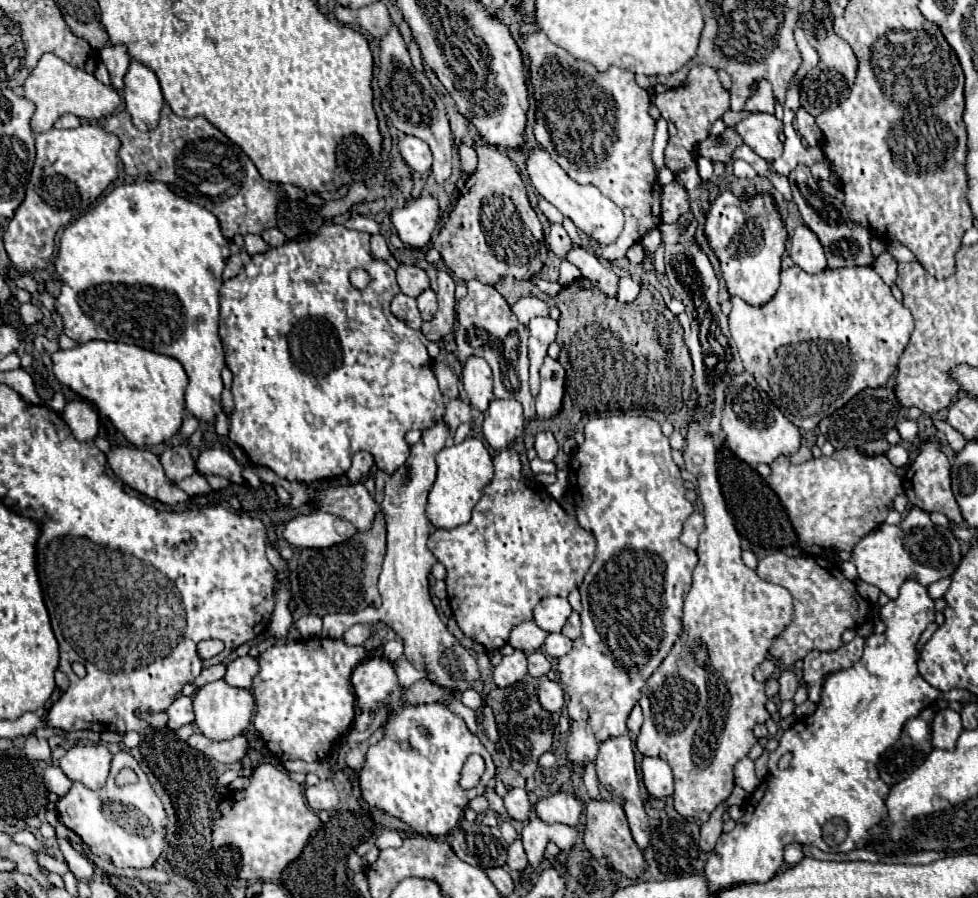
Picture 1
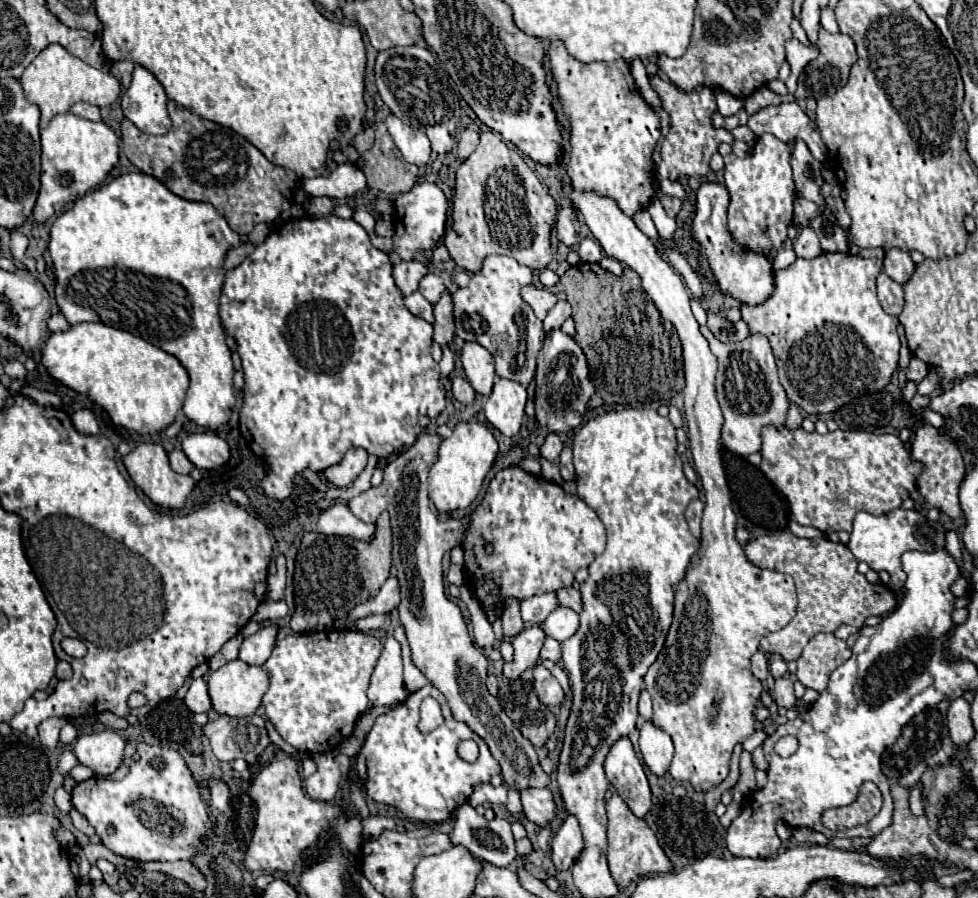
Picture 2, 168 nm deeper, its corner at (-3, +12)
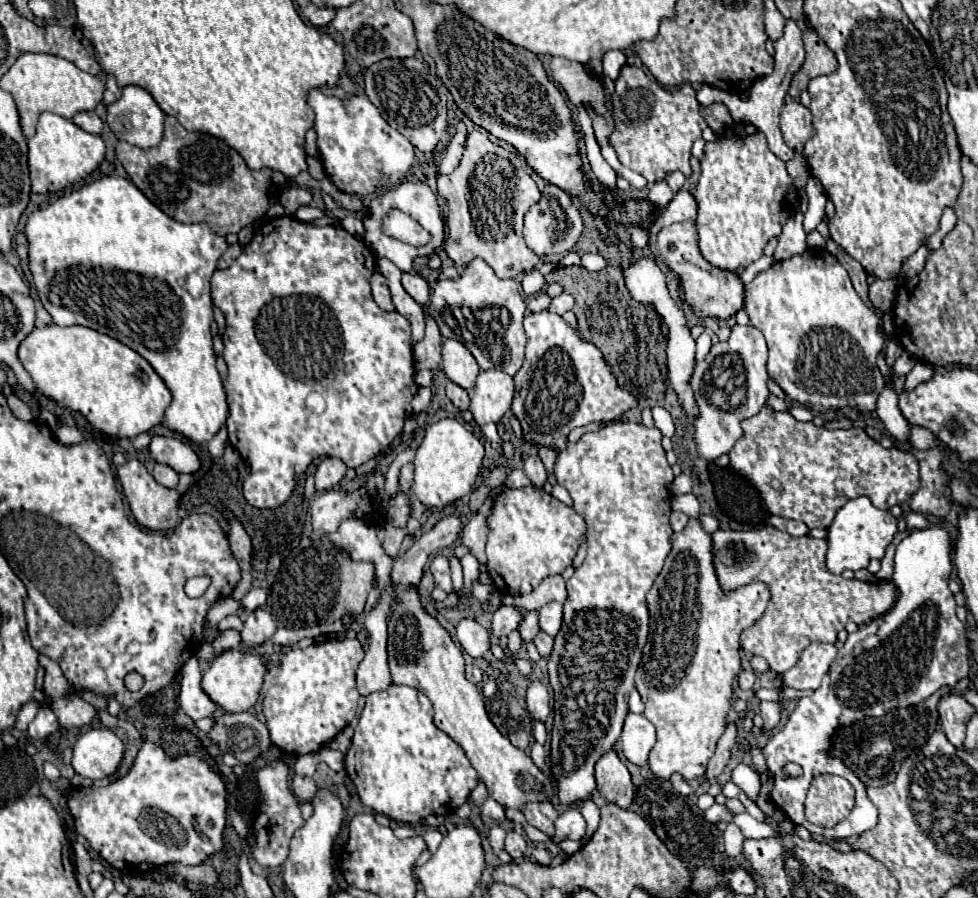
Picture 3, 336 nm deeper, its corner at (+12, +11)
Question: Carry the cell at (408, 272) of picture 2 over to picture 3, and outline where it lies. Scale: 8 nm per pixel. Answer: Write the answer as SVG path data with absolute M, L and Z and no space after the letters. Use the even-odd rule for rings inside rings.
M374 273L372 279L370 279L370 285L372 285L372 297L374 297L376 305L382 311L394 311L394 303L392 303L392 297L390 297L390 291L388 291L388 285L386 285L386 279L380 273Z

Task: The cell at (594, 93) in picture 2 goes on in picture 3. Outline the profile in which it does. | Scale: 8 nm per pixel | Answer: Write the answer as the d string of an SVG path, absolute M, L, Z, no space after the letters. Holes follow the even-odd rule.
M552 57L550 63L552 79L558 87L562 87L570 99L572 105L590 105L596 111L608 115L608 109L604 105L604 93L602 85L598 83L596 75L590 75L582 63L568 61L562 57Z

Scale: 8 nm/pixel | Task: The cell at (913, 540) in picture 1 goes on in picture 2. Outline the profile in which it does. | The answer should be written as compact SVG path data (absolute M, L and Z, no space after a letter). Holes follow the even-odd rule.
M893 510L883 516L871 516L867 512L857 512L853 520L853 532L851 540L847 542L849 550L857 560L863 560L873 568L875 572L889 572L891 578L891 589L901 590L906 580L906 574L901 568L901 554L907 550L917 550L917 552L937 552L945 548L945 536L947 528L935 520L931 522L925 514L919 510Z

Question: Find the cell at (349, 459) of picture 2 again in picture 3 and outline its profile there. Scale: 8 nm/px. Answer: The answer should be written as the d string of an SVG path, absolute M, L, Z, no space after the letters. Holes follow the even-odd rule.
M334 457L322 459L320 465L316 467L316 473L314 473L316 491L332 489L336 483L342 481L344 473L346 473L346 465L340 459L334 459Z

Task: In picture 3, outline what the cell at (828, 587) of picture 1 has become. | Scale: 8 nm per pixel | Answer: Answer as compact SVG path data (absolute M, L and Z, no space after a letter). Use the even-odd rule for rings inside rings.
M772 525L752 531L724 531L718 529L712 535L712 553L714 553L714 569L718 575L718 583L724 593L730 593L742 585L750 585L754 581L762 581L770 591L770 601L766 605L764 615L748 629L740 633L740 645L750 655L760 655L768 661L770 669L776 673L784 673L796 665L802 651L810 643L836 643L838 633L852 621L856 625L870 623L876 617L882 617L896 601L896 585L892 581L846 581L842 575L834 575L824 567L824 555L828 549L826 539L814 539L810 535L792 537L784 531L778 531Z

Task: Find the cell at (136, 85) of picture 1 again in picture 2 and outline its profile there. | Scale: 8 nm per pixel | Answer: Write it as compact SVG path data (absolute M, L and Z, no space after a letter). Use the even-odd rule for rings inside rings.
M135 64L131 84L121 96L121 108L125 118L147 134L165 134L171 128L167 94L161 82L139 64Z

